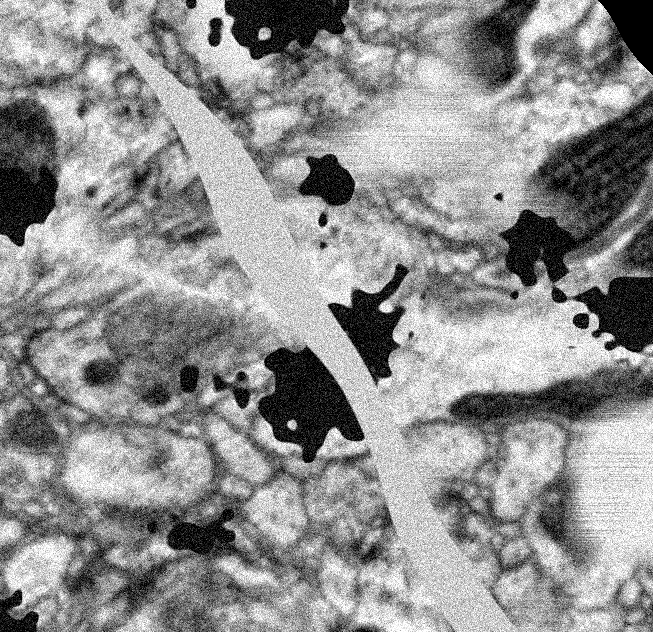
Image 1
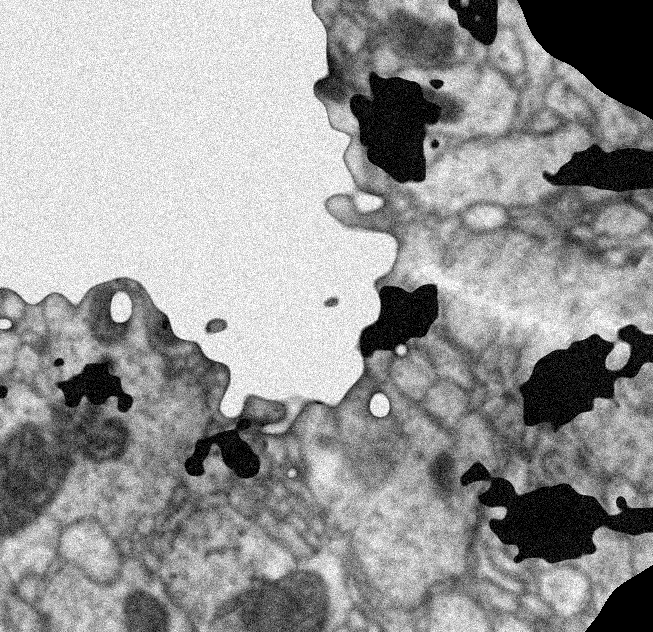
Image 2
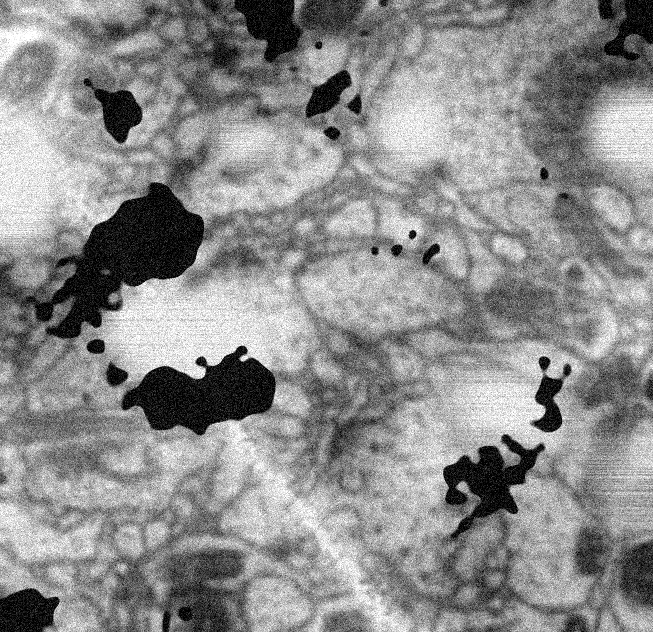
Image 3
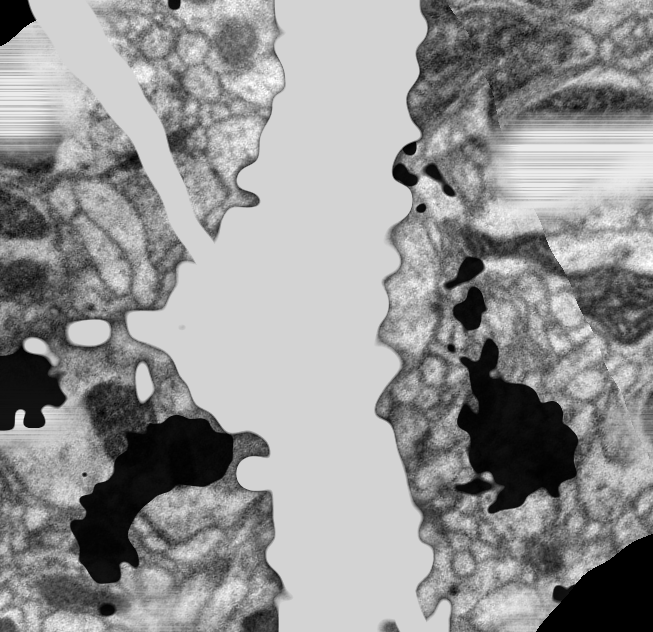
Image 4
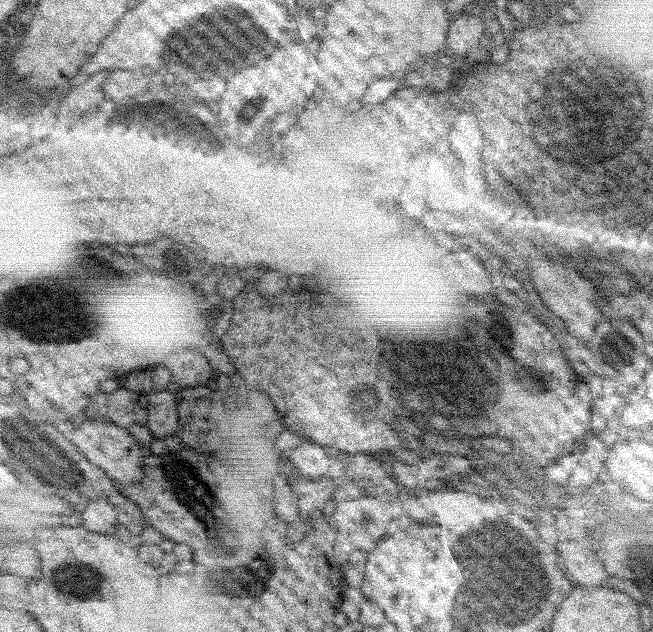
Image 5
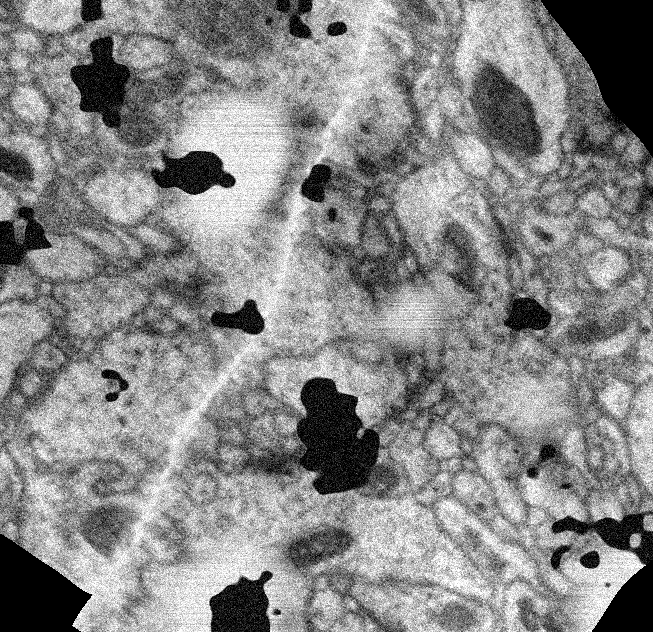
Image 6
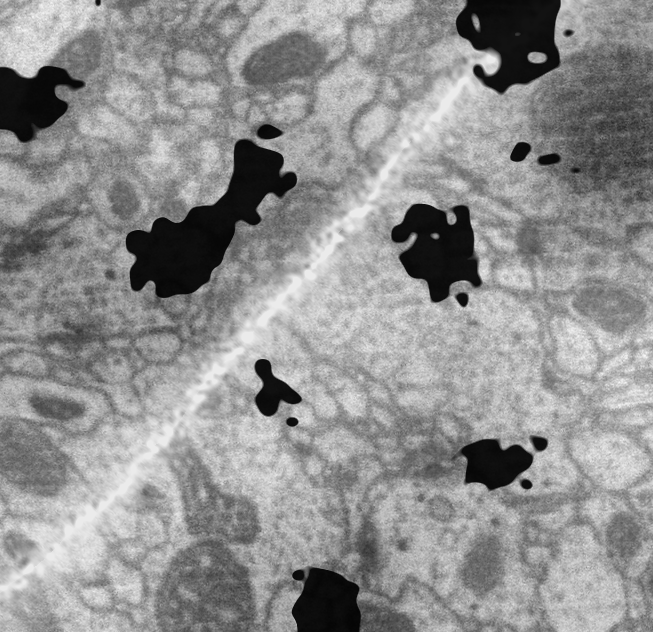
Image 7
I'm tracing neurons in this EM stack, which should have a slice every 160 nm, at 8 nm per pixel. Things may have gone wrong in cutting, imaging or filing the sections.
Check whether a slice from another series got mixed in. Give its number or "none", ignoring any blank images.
none

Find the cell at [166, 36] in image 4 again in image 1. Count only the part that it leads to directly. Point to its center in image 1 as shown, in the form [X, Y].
[508, 591]

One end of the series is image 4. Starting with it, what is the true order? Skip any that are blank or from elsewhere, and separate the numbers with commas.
4, 1, 5, 2, 7, 6, 3

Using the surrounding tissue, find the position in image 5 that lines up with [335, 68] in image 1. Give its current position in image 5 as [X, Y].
[220, 533]

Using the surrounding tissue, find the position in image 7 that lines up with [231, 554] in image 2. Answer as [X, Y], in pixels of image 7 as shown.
[415, 532]

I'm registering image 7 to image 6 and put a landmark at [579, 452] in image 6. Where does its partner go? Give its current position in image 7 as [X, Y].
[38, 260]

